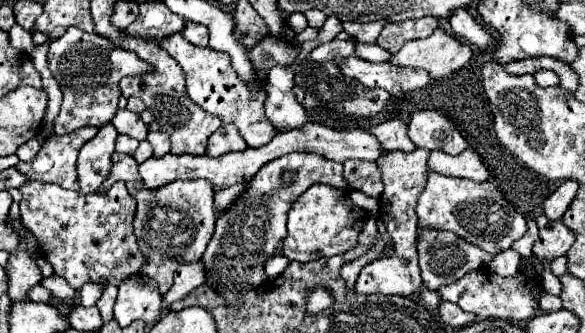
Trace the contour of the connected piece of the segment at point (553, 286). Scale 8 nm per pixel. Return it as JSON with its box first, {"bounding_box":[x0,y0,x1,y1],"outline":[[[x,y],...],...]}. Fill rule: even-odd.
{"bounding_box":[541,261,562,296],"outline":[[[541,261],[543,272],[541,274],[541,284],[547,293],[559,296],[562,291],[562,286],[558,277],[550,271],[551,261]]]}

